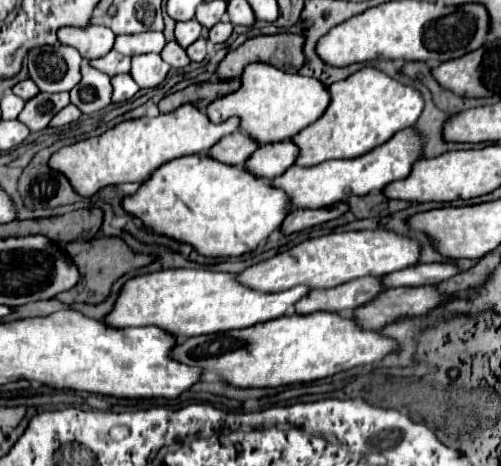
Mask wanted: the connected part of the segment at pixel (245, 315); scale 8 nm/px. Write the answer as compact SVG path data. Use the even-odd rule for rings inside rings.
M164 269L128 279L122 285L112 311L102 321L116 329L154 325L178 339L184 339L206 333L244 329L276 319L292 311L294 303L308 291L308 287L298 285L278 293L260 293L236 283L232 273L216 273L208 269Z

